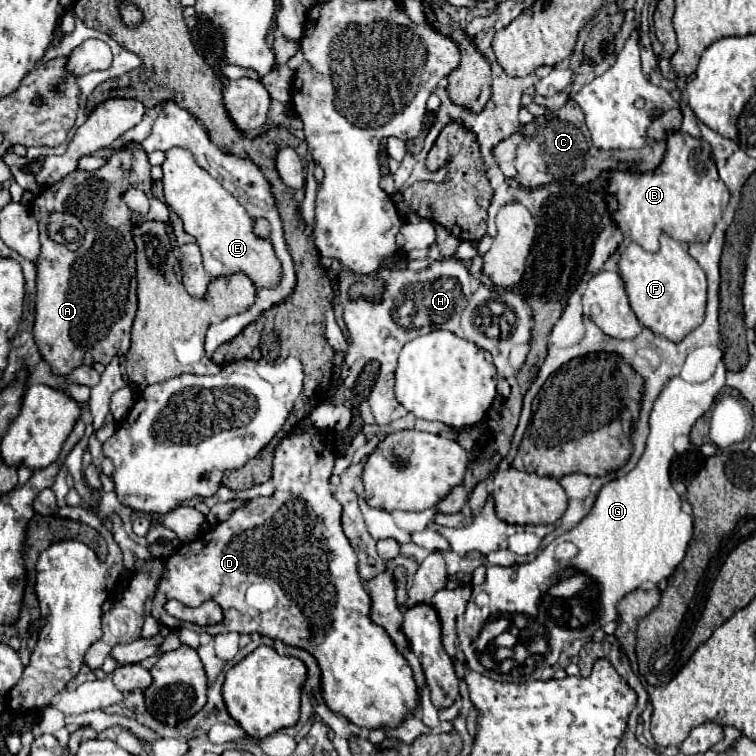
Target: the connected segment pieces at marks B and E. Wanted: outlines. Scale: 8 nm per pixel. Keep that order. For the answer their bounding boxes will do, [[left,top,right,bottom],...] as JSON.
[[606,131,730,253],[162,147,280,285]]

